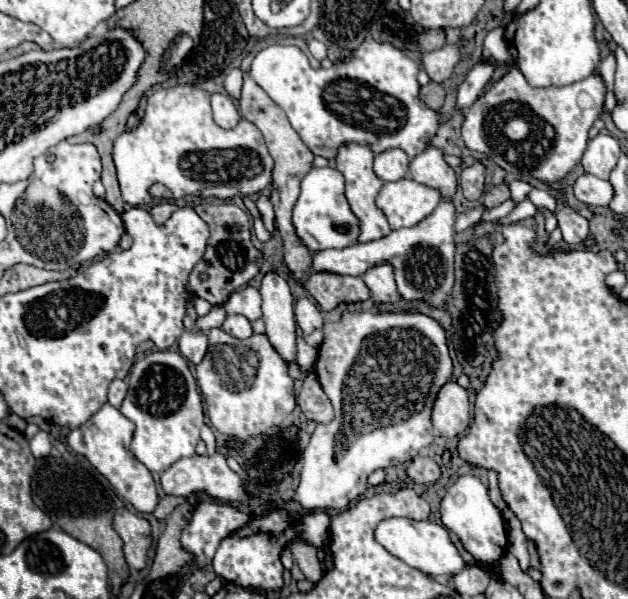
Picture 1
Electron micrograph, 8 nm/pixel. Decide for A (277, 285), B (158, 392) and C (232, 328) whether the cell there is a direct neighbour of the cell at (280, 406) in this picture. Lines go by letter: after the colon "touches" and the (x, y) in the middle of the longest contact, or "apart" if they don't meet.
A: touches (280, 355)
B: touches (200, 390)
C: touches (234, 335)

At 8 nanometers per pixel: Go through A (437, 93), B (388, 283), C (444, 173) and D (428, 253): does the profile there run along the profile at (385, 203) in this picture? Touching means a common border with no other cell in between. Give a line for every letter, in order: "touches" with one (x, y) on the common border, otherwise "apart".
A: apart
B: apart
C: touches (427, 185)
D: touches (421, 220)

